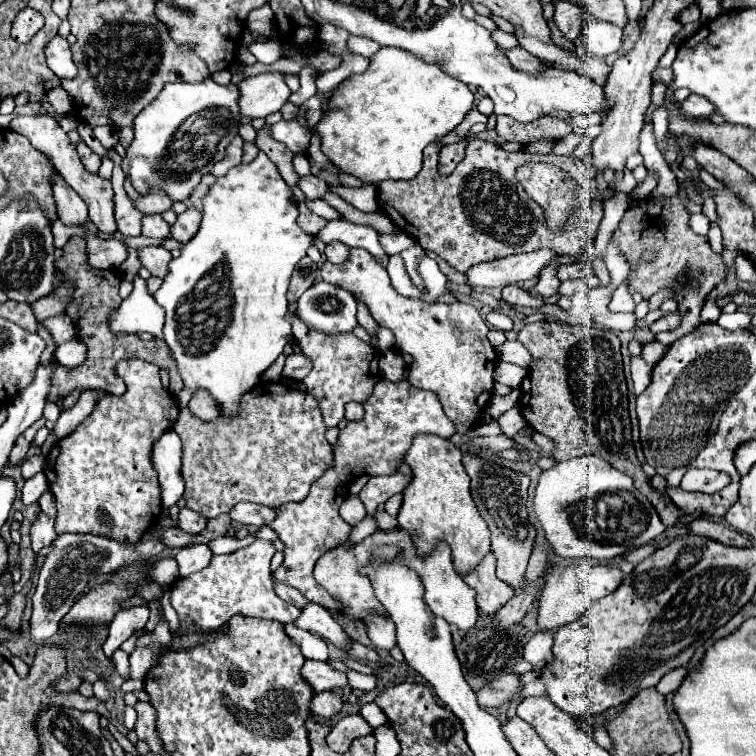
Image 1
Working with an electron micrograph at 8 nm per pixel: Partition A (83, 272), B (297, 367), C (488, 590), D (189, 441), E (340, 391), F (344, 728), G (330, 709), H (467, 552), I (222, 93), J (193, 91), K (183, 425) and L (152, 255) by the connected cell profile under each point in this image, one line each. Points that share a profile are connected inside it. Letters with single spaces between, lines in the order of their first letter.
A
B
C
D K
E
F
G
H
I J
L

